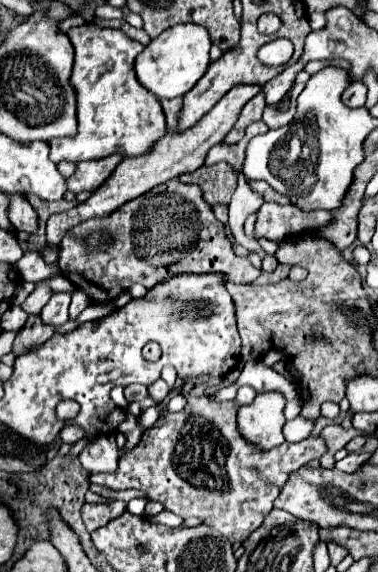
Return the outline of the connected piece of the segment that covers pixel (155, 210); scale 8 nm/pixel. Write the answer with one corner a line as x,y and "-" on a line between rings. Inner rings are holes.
168,180
148,190
146,194
126,202
124,206
120,206
116,212
112,212
106,218
92,218
92,220
86,220
84,224
74,226
62,238
58,248
58,266
61,275
66,276
80,290
84,290
90,296
90,300
96,304
114,300
132,282
140,282
142,286
152,288
156,282
166,280
168,276
180,274
180,272
194,272
194,274
224,272
228,276
228,282
234,282
234,284
252,284
262,274
262,270
252,266
248,258
234,254
234,250
230,248
230,240
224,234
224,224
216,220
212,208
204,202
202,190
196,184
182,184
180,180
-
96,228
108,228
112,236
106,243
88,251
84,242
84,232
96,232

